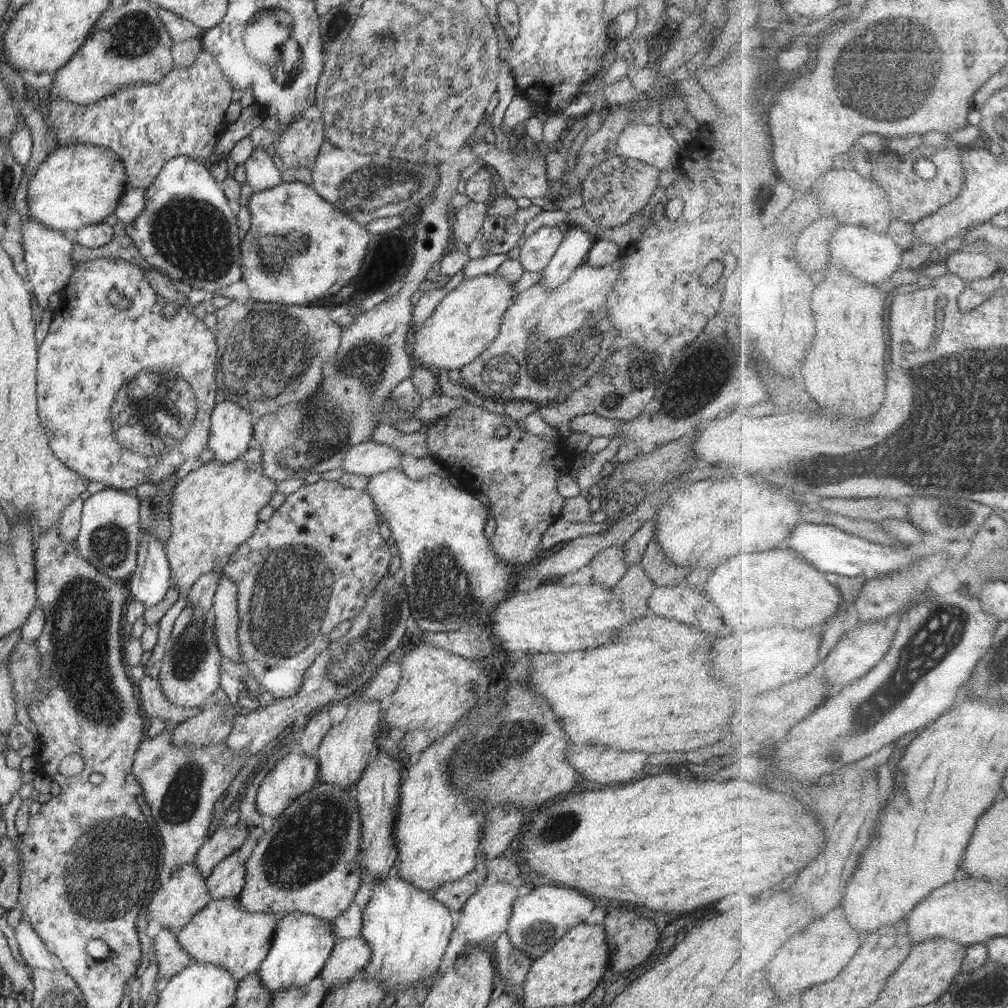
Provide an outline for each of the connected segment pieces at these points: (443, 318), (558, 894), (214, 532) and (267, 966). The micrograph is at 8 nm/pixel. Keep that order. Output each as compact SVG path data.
M496 271L476 278L464 278L460 285L442 298L440 304L434 310L434 314L431 314L430 318L426 318L426 322L420 324L419 330L410 330L412 344L408 345L408 352L411 358L415 358L415 360L418 358L415 364L435 372L440 369L462 369L464 365L470 364L475 358L478 358L490 346L491 342L494 342L500 330L500 324L502 324L502 314L510 308L515 298L514 283L506 281Z
M542 884L536 887L528 886L514 901L506 933L512 945L522 950L522 953L530 955L530 959L535 961L550 950L570 929L584 923L594 908L596 908L594 900L568 887Z
M249 447L240 458L230 463L220 463L212 459L190 471L174 486L174 492L170 494L170 536L166 538L164 548L169 560L172 586L178 586L182 595L186 596L198 578L204 574L223 571L224 565L230 561L230 555L238 545L254 534L258 526L258 512L268 506L279 485L279 482L264 475L260 458L262 449Z
M293 912L279 917L272 944L264 962L257 970L262 983L270 991L278 991L292 985L300 986L318 977L326 960L336 944L337 938L332 931L332 921L325 921L312 914Z

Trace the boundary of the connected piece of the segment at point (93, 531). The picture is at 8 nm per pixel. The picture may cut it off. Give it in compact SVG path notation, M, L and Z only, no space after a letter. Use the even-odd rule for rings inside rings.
M105 488L83 502L80 530L74 545L82 557L108 578L126 582L134 573L141 534L140 501L126 491Z

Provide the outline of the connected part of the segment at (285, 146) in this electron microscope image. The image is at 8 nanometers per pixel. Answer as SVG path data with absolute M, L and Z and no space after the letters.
M301 116L275 141L275 152L289 171L299 167L311 170L324 139L324 126L318 126L310 117Z

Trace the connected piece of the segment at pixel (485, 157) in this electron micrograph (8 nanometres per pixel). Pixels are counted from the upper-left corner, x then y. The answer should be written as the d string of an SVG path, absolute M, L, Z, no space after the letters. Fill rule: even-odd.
M564 135L557 142L546 148L542 145L539 148L541 155L533 154L531 151L524 151L521 154L511 152L511 150L508 152L500 151L494 144L486 143L483 140L480 142L470 142L469 140L466 144L470 145L470 150L474 152L478 159L496 170L501 182L503 182L505 194L509 194L514 199L520 198L521 196L531 199L548 197L549 181L547 180L547 159L545 157L548 155L548 151L563 152L563 138Z

